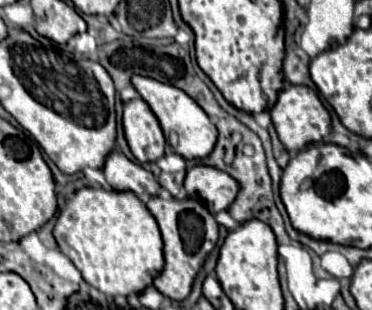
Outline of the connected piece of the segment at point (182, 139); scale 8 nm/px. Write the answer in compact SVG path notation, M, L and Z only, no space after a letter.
M135 75L133 77L133 87L139 91L139 95L149 103L151 111L157 115L167 143L173 147L173 151L185 159L205 159L215 143L217 143L217 127L211 123L207 113L181 89L173 85L159 83L149 77Z

